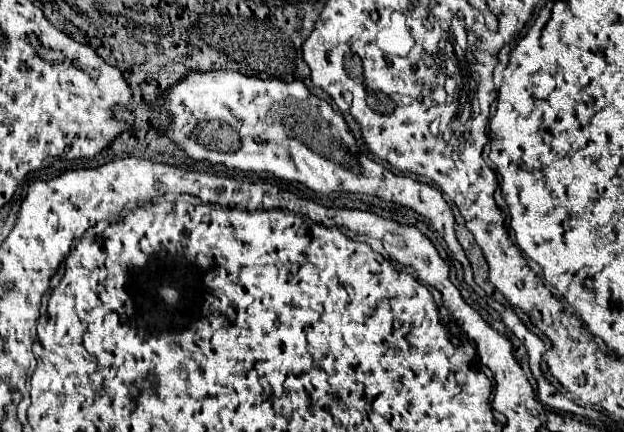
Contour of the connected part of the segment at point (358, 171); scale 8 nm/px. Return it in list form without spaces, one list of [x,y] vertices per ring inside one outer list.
[[[236,71],[188,73],[166,95],[166,109],[172,115],[172,127],[168,127],[164,133],[174,143],[178,143],[192,159],[208,159],[210,163],[222,163],[229,169],[242,169],[244,172],[271,173],[284,181],[300,181],[308,189],[326,195],[334,191],[362,193],[384,201],[392,201],[426,217],[448,243],[452,255],[462,263],[464,281],[502,315],[506,327],[526,345],[530,355],[530,367],[538,381],[540,401],[544,405],[574,415],[594,415],[592,409],[580,407],[564,395],[560,395],[560,401],[554,405],[552,397],[558,393],[558,389],[544,377],[540,367],[546,343],[538,335],[528,331],[510,307],[496,303],[474,283],[470,261],[466,259],[454,235],[452,209],[444,201],[442,193],[428,183],[418,183],[410,177],[394,175],[392,171],[384,169],[384,165],[376,163],[372,157],[366,159],[366,155],[358,151],[358,141],[344,117],[338,111],[334,111],[326,99],[312,95],[302,81],[284,83],[280,79],[246,77]]]

